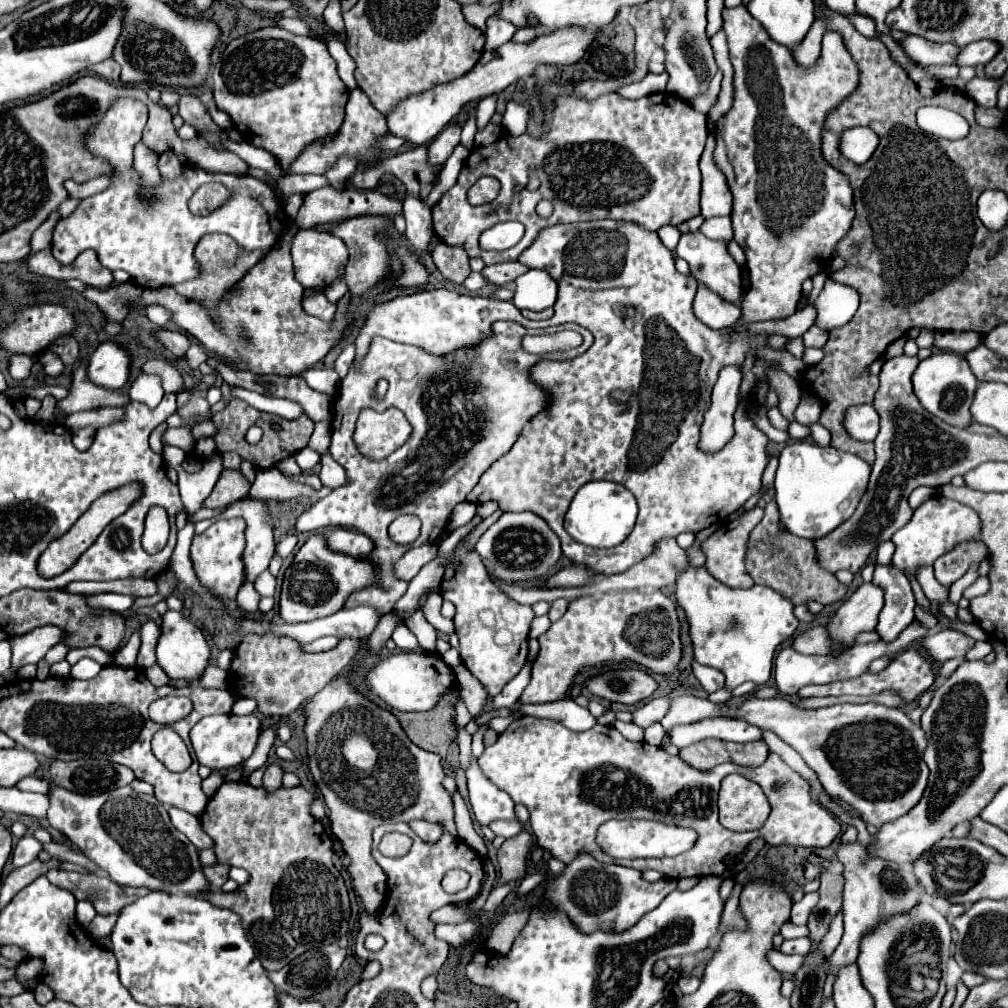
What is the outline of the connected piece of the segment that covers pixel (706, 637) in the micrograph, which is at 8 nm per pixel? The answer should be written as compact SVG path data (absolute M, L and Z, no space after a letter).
M687 567L675 581L675 601L685 611L689 623L689 637L693 641L693 655L695 661L707 667L719 669L729 685L735 689L745 681L755 681L759 685L767 683L773 669L773 655L775 649L789 637L793 637L799 621L793 615L793 603L765 585L753 585L751 589L731 589L717 579L713 579L705 567Z

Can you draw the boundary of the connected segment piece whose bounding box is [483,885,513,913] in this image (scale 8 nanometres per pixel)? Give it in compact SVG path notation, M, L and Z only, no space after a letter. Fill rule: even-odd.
M497 885L497 887L491 891L491 895L487 897L487 903L485 903L483 911L485 911L485 913L495 911L495 909L503 903L503 899L511 893L511 889L513 889L513 885Z

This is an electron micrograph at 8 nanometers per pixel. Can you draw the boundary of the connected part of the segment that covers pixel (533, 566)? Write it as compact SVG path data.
M531 511L521 513L503 513L477 541L475 551L479 553L485 569L491 573L493 579L505 583L521 583L541 579L549 573L549 569L559 561L561 543L553 529L547 525L545 519Z

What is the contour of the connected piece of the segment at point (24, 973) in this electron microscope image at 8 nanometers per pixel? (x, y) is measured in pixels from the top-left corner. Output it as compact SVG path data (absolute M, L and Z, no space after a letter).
M31 957L31 959L27 959L27 961L23 961L19 967L17 967L17 979L23 983L23 981L27 981L27 979L33 979L33 977L37 977L37 973L41 971L41 959L37 959L37 957Z

